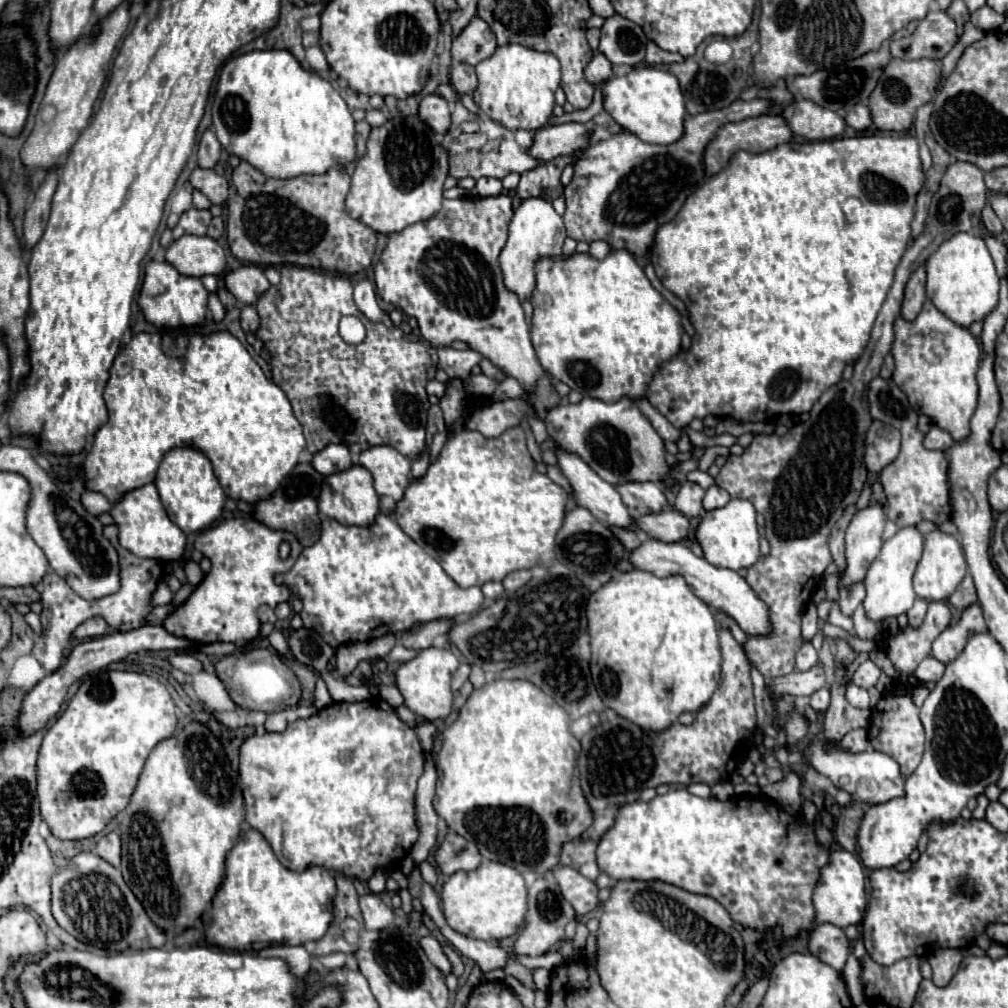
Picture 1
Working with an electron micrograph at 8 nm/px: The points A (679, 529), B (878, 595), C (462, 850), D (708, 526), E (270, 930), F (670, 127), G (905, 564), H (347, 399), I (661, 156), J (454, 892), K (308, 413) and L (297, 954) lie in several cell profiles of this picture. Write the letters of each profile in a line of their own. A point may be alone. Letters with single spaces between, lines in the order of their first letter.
A
B G
C
D
E
F
H K
I
J
L

